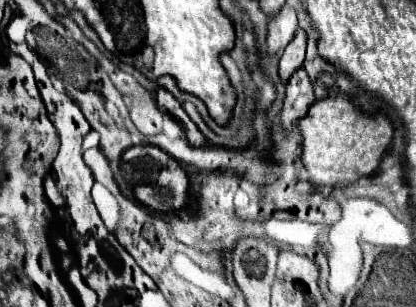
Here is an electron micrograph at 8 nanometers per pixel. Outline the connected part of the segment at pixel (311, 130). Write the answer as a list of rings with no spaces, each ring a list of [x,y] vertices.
[[[329,97],[315,101],[307,115],[299,119],[301,129],[301,161],[303,169],[309,173],[309,185],[313,187],[337,187],[337,185],[349,185],[363,177],[369,177],[385,151],[385,147],[391,143],[393,137],[393,125],[385,119],[385,115],[367,117],[359,113],[347,99],[343,97]]]

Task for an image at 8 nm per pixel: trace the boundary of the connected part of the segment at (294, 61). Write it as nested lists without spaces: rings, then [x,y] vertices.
[[[297,29],[293,41],[285,47],[281,61],[279,61],[279,79],[283,83],[287,83],[291,79],[291,73],[295,73],[295,69],[299,69],[299,65],[303,65],[305,45],[307,45],[307,33]]]

